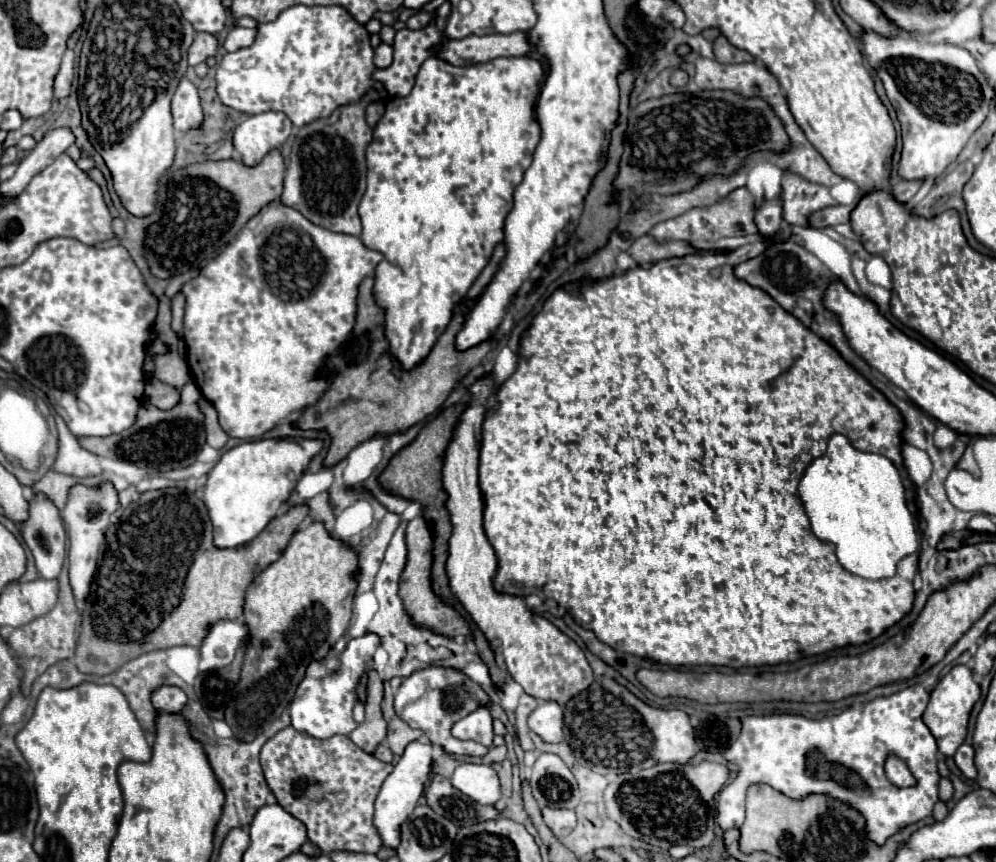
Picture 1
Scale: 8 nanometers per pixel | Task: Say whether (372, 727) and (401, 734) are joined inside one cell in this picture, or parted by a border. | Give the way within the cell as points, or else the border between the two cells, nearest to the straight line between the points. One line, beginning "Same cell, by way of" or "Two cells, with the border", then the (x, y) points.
Two cells, with the border (384, 743), (384, 739), (386, 738), (388, 732), (388, 724), (382, 713), (385, 680)

